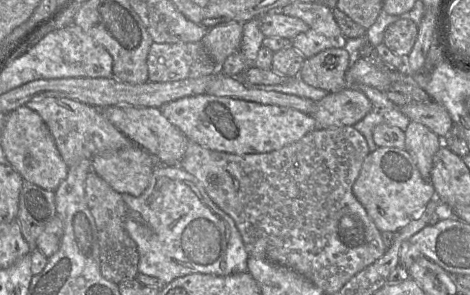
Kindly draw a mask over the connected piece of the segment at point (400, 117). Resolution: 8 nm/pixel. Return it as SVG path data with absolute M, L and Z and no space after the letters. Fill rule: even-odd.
M347 83L347 88L361 91L372 103L372 110L362 120L353 125L365 137L371 152L378 148L373 140L373 130L377 125L397 126L405 132L410 119L401 112L399 106L387 97L386 92L360 83Z

